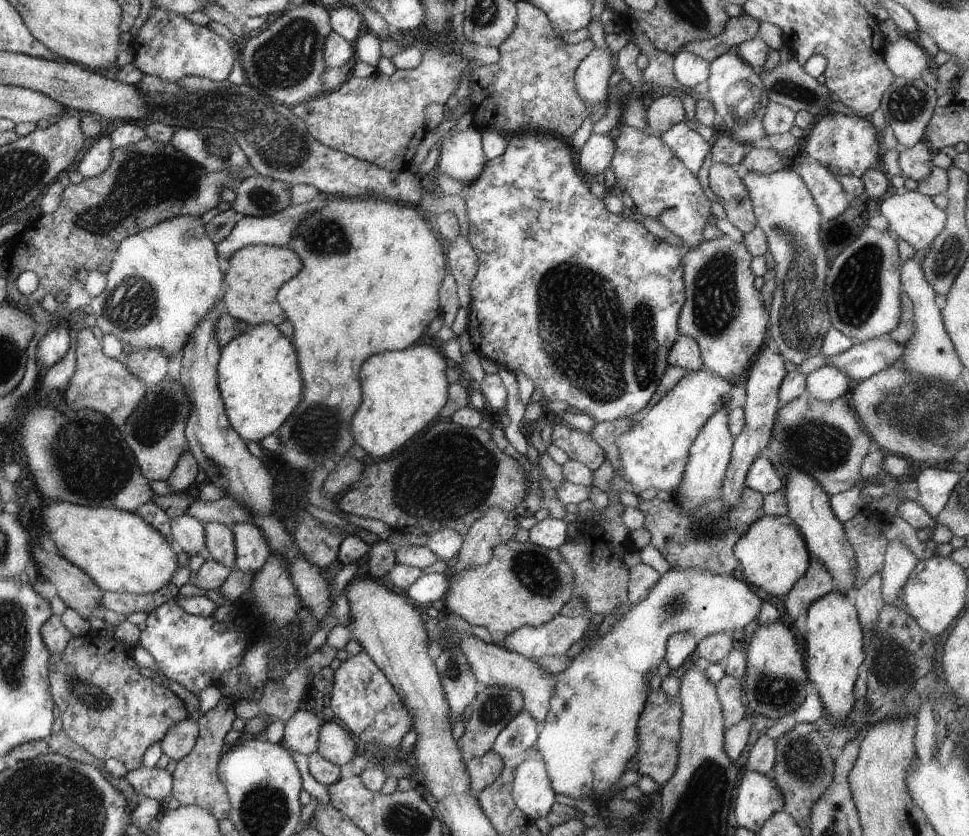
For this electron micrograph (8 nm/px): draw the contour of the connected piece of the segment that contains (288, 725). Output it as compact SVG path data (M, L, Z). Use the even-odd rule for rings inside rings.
M299 708L285 724L281 744L287 744L291 752L309 756L317 752L317 734L323 724L321 716L315 716L309 708Z

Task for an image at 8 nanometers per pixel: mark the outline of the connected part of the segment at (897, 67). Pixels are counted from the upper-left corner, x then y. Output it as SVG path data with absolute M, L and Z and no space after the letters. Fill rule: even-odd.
M899 36L895 42L885 42L883 64L893 76L905 80L921 80L921 74L933 68L933 60L929 58L929 54L917 44L915 38L909 36Z

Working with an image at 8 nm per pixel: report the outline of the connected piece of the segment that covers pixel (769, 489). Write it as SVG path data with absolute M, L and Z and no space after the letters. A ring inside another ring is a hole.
M763 454L755 462L751 462L751 466L745 474L745 488L755 490L761 496L781 490L781 480L779 480L775 468L771 466L767 454Z

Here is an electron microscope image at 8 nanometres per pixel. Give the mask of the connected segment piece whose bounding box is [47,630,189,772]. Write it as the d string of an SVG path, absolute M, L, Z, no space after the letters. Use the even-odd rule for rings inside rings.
M87 632L85 636L71 638L61 654L51 654L47 660L47 684L51 690L51 698L59 708L59 720L63 726L63 734L77 746L85 748L97 760L115 758L125 766L127 772L139 770L143 762L143 754L153 742L161 742L161 738L183 718L189 718L189 712L167 686L161 686L153 680L145 680L139 676L139 670L131 656L125 652L127 648L115 638L101 638L97 632Z

